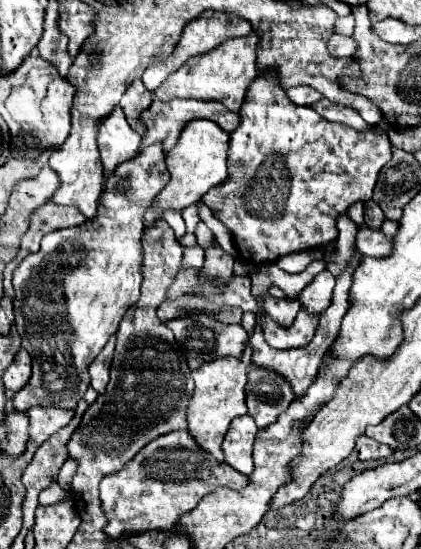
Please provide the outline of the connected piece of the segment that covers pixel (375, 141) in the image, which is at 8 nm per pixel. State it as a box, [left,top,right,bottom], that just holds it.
[201,71,391,263]

